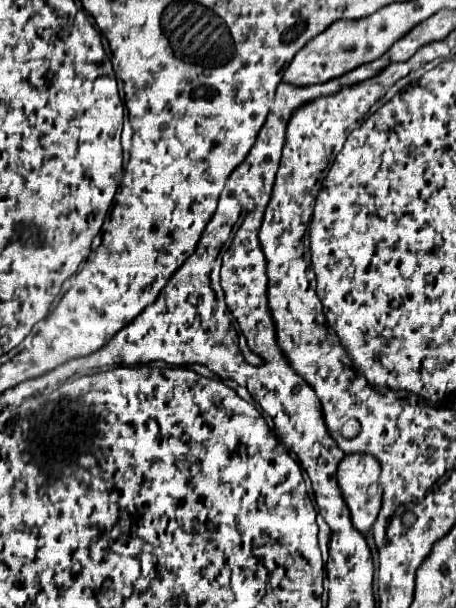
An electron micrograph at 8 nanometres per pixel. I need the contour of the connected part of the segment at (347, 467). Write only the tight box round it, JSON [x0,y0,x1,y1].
[337,453,381,533]

